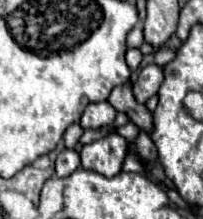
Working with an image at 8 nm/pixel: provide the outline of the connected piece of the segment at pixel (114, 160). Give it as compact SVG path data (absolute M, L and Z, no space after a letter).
M109 134L91 144L85 144L79 154L81 154L81 166L85 170L93 170L111 178L121 172L127 154L127 140L117 134Z

